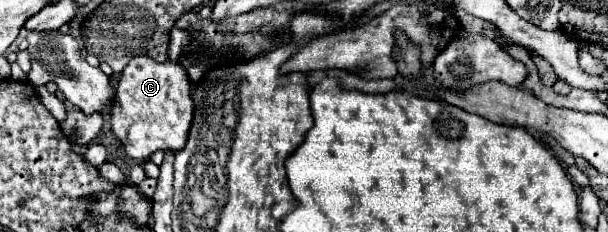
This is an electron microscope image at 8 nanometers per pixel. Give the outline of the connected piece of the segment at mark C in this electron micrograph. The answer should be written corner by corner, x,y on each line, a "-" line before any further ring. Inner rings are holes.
148,55
130,59
116,85
114,105
110,111
112,133
120,139
128,157
144,161
154,151
182,149
194,113
190,91
190,79
186,79
186,71
182,71
178,63
158,63

